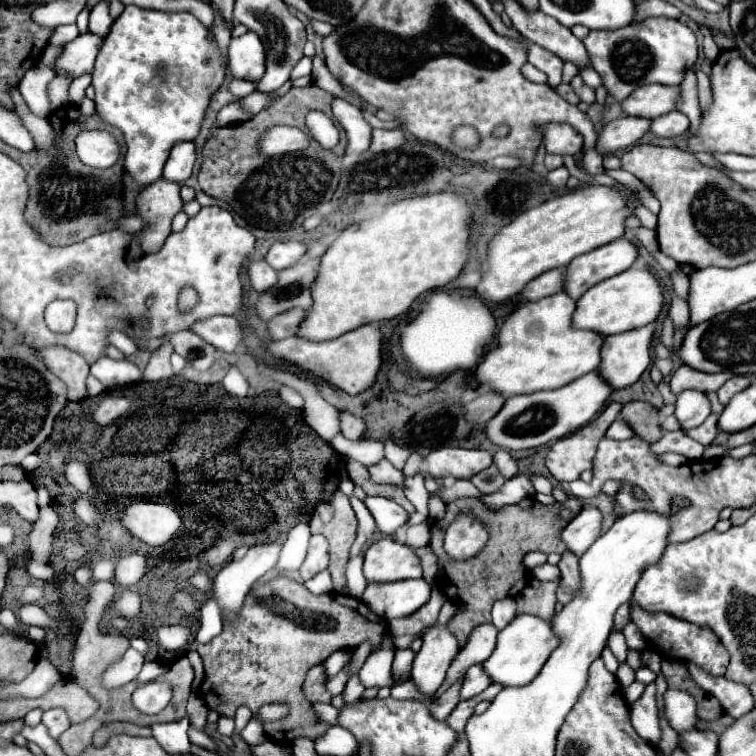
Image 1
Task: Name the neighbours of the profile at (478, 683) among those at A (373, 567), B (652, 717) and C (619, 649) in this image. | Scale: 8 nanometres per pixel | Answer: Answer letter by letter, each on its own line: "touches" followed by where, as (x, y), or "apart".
A: apart
B: apart
C: apart

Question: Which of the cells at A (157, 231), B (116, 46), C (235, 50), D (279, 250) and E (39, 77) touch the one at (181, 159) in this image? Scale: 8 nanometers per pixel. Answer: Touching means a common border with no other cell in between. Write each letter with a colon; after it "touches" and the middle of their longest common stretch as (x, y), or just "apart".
A: touches (170, 181)
B: touches (170, 151)
C: apart
D: apart
E: apart

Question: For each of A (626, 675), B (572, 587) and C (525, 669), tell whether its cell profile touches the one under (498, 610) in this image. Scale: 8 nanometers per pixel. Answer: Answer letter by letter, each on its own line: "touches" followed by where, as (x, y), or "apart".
A: apart
B: apart
C: touches (507, 624)

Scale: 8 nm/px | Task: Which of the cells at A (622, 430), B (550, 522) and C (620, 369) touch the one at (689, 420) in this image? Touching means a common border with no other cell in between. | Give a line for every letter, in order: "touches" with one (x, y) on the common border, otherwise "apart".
A: apart
B: apart
C: apart

